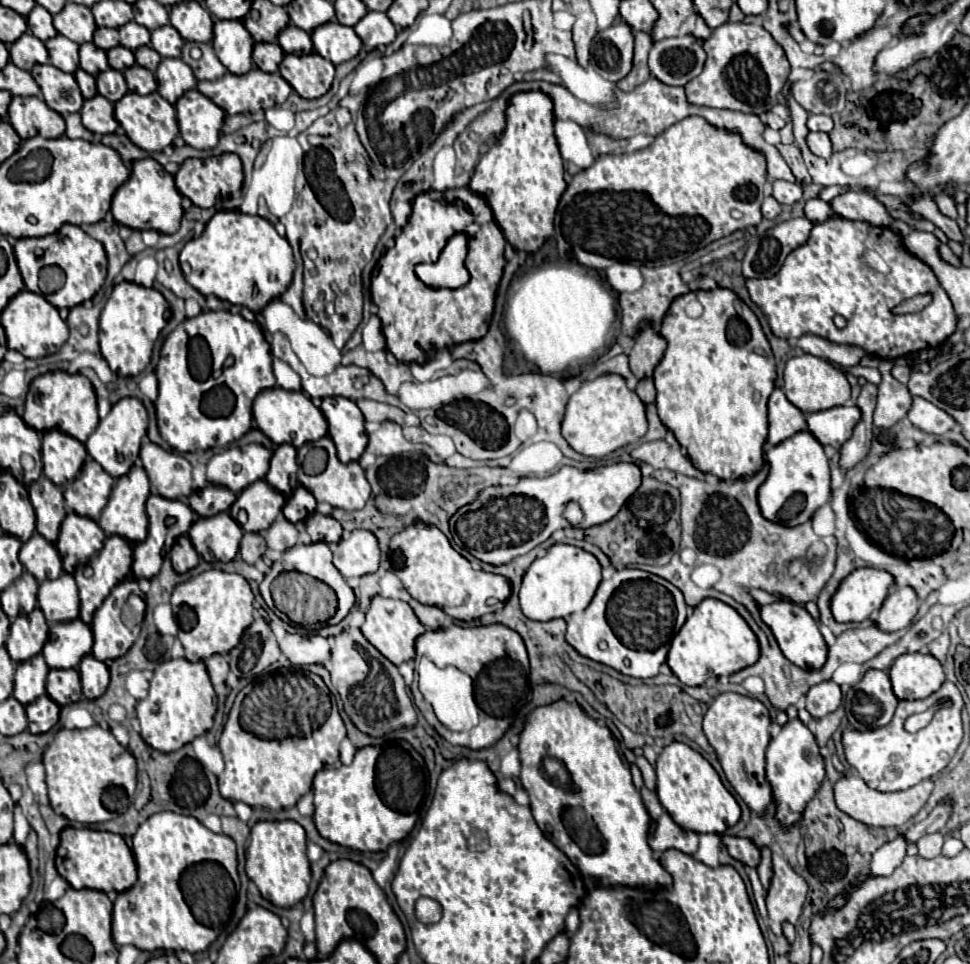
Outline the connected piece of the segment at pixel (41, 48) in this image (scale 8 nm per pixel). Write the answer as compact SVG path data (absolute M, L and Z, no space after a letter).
M24 34L10 46L10 60L22 70L30 70L34 64L48 64L48 52L42 40L32 34Z

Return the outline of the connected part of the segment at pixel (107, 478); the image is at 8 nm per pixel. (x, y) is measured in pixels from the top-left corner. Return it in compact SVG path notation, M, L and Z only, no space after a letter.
M88 460L82 468L82 474L64 488L66 506L78 516L98 520L110 496L110 488L114 488L114 478L104 472L100 464Z

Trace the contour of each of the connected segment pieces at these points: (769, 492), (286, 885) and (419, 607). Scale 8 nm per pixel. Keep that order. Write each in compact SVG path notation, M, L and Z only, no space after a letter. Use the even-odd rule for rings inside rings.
M806 430L796 432L794 436L790 436L790 440L772 446L766 452L766 460L770 470L764 484L758 488L758 506L766 520L794 528L810 520L812 514L828 502L830 498L828 458L824 454L822 444L818 444L818 440L810 432Z
M258 822L252 828L246 852L246 874L258 886L264 900L278 908L292 908L306 898L312 872L306 856L306 832L298 822Z
M414 598L408 600L408 604L412 606L414 614L418 616L418 620L424 624L426 630L440 630L440 628L448 628L452 624L452 618L448 614L444 614L440 608L436 606L426 606L416 602ZM426 618L426 620L424 620Z

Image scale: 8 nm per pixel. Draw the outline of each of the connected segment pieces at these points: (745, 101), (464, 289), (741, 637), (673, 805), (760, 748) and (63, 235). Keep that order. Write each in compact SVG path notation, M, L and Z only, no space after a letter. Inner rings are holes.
M726 22L712 30L712 36L704 42L704 50L708 58L702 74L684 86L692 104L764 114L778 102L776 96L788 80L790 64L784 50L780 50L780 46L762 26Z
M456 188L456 190L446 190L446 192L432 190L432 192L416 196L412 202L412 216L408 224L402 228L402 234L396 238L394 248L386 250L386 254L380 258L376 274L372 278L372 300L378 306L378 316L382 320L382 334L386 338L386 350L392 352L398 362L424 364L428 360L428 350L442 350L454 344L480 340L488 332L488 326L494 314L496 288L500 284L502 270L504 270L504 244L506 240L490 212L490 206L482 200L482 196L476 196L468 188ZM456 232L466 232L470 236L468 258L466 258L470 282L456 290L448 290L448 288L434 290L428 286L422 286L414 274L414 266L420 262L436 262L436 258L440 256L440 250L448 244L448 240Z
M706 598L688 616L682 630L674 636L668 652L668 666L686 686L702 686L708 678L730 676L750 664L760 656L756 634L744 622L744 618L728 604Z
M682 742L666 746L656 760L655 771L658 774L656 794L678 826L690 828L698 834L724 834L740 820L740 806L736 798L726 790L708 760L704 760L690 746Z
M734 692L716 696L704 714L704 734L716 750L720 764L724 764L722 768L730 786L760 818L774 802L770 782L766 780L766 748L770 742L770 724L770 712L760 700Z
M64 224L60 228L60 232L46 236L46 238L20 238L14 244L14 254L18 260L18 268L24 278L26 290L30 290L30 292L38 292L40 266L58 264L66 272L66 284L56 294L46 296L50 300L50 304L54 304L56 308L74 308L74 306L90 300L102 288L104 278L106 278L106 268L108 268L106 252L104 252L102 244L98 244L98 240L88 236L80 226Z

